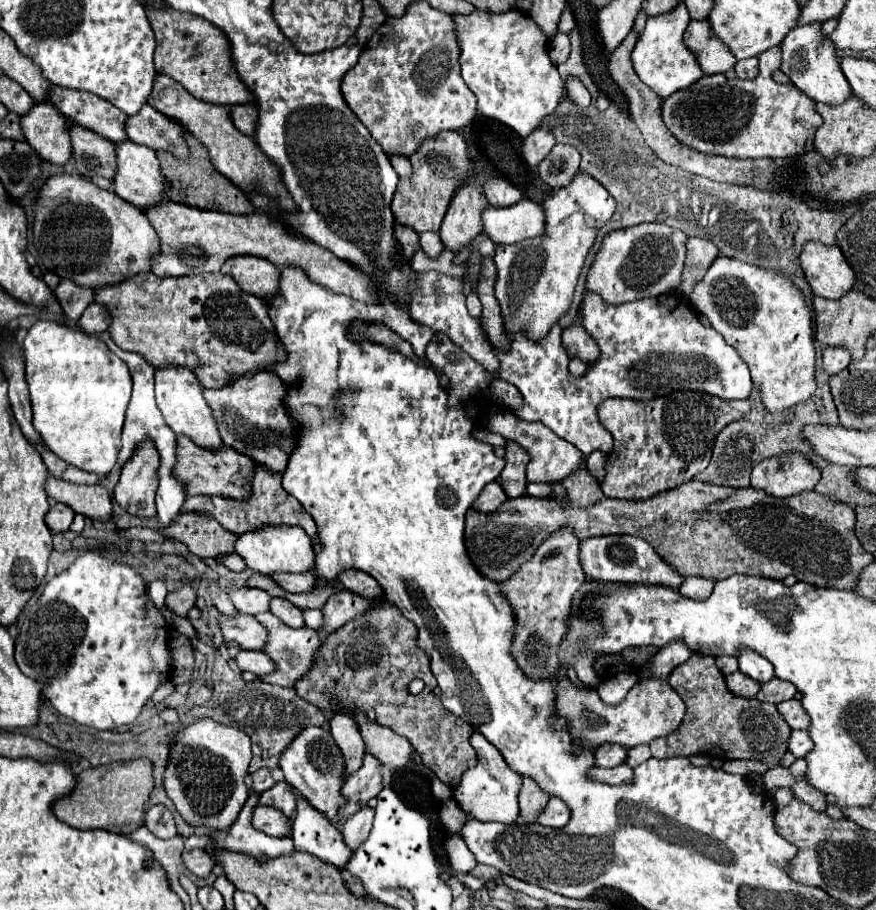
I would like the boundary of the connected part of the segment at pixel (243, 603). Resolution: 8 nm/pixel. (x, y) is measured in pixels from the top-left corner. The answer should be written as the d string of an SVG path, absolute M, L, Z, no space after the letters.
M239 588L239 590L231 590L229 596L231 596L235 608L239 612L243 612L243 614L257 616L261 612L269 612L271 596L265 590L259 590L259 588Z

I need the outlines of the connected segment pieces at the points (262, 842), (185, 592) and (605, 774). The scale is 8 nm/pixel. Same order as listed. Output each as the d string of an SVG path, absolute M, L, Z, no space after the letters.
M251 792L245 808L241 810L241 814L235 820L235 824L231 826L231 830L217 838L221 848L231 850L231 852L247 854L247 856L255 858L259 864L263 864L263 862L267 862L271 858L287 856L287 852L291 854L293 848L295 848L291 838L285 838L285 840L269 838L261 830L253 828L251 818L253 818L253 812L255 812L257 806L259 806L259 794Z
M185 584L177 588L175 592L167 594L167 608L173 610L177 616L187 616L187 612L193 608L193 598L197 596L197 590L191 584Z
M621 764L617 768L593 768L591 776L607 784L629 784L633 780L633 768L627 764Z

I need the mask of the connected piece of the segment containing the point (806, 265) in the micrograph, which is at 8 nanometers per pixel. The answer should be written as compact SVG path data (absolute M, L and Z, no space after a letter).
M811 240L803 246L799 260L815 296L839 300L855 284L855 274L839 246L825 246L819 240Z

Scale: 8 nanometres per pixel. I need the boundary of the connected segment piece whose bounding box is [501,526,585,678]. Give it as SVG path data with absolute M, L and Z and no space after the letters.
M571 526L557 528L535 552L535 556L515 572L509 582L501 584L503 596L509 598L517 612L517 636L513 644L513 656L531 678L543 678L553 674L559 666L557 644L561 634L565 634L565 618L571 612L573 598L585 574L579 564L579 538Z

